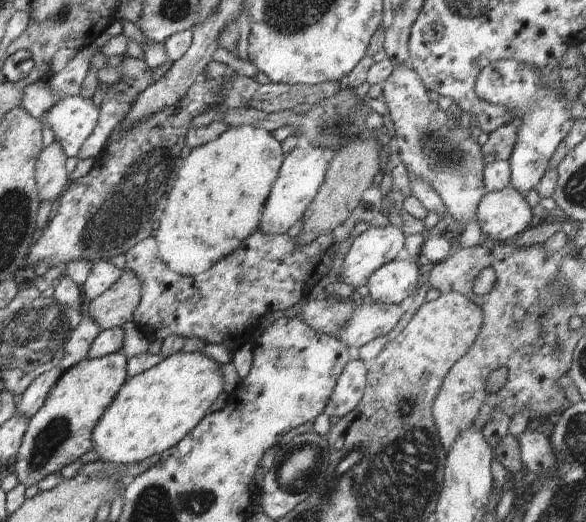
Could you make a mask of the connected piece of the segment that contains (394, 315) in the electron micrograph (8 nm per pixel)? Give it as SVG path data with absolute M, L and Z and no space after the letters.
M357 300L350 321L343 327L338 339L349 348L359 348L376 337L383 337L390 333L405 313L396 304L379 304L374 301L371 304L367 305Z

